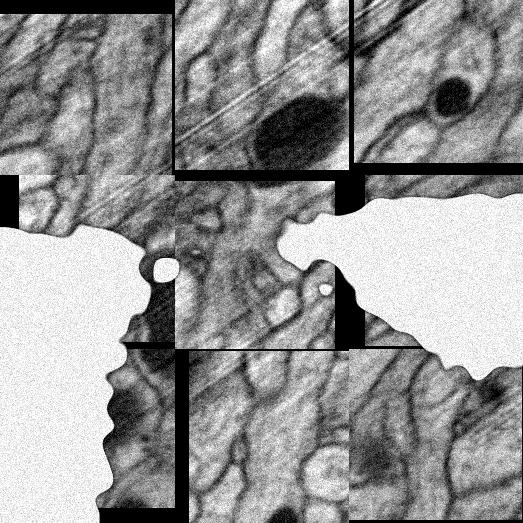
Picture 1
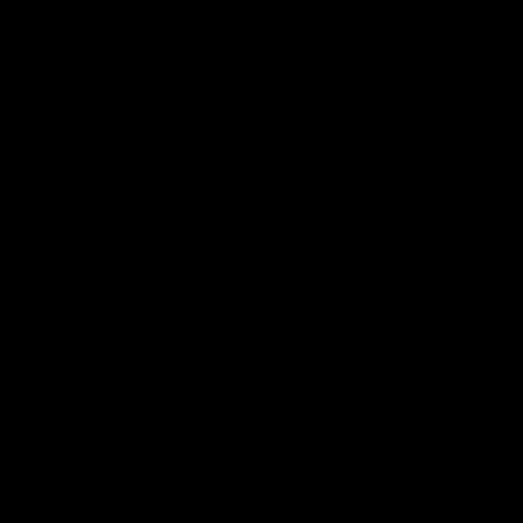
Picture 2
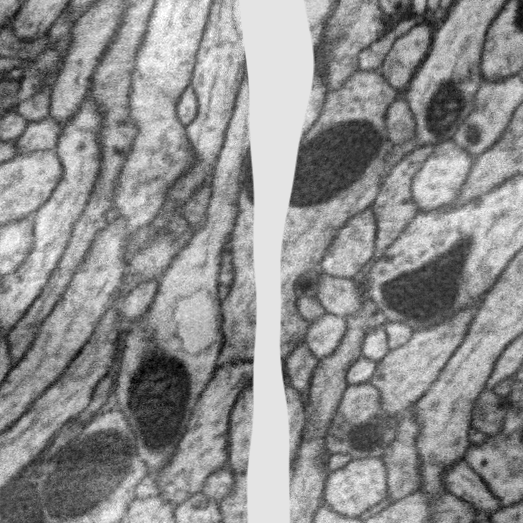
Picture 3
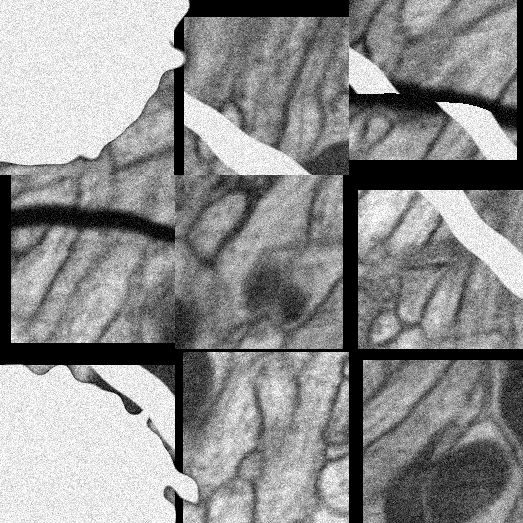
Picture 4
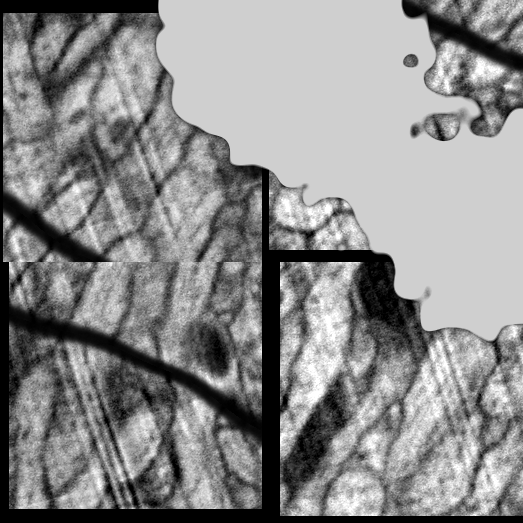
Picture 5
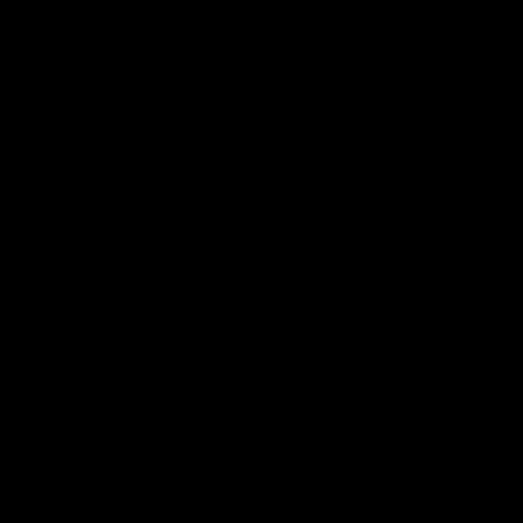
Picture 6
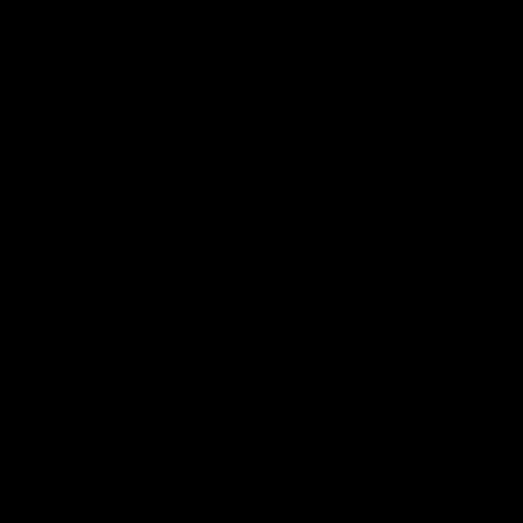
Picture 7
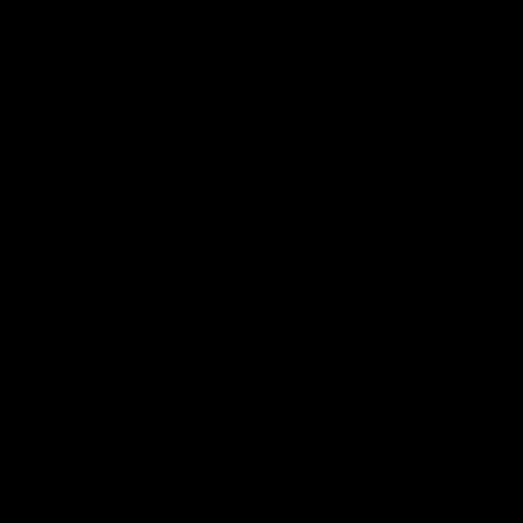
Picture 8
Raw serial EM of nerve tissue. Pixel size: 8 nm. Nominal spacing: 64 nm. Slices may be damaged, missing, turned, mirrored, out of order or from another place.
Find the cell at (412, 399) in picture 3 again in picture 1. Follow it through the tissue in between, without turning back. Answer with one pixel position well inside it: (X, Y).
(361, 362)

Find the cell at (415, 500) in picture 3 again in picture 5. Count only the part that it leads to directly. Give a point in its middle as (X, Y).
(349, 240)

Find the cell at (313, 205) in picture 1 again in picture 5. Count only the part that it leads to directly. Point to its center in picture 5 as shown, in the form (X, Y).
(29, 243)

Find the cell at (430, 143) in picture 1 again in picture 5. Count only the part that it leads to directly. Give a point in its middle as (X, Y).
(64, 213)

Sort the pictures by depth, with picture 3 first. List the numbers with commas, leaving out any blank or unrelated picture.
3, 4, 1, 5

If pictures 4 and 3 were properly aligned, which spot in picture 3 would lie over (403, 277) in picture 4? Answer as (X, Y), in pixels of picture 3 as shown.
(25, 70)

